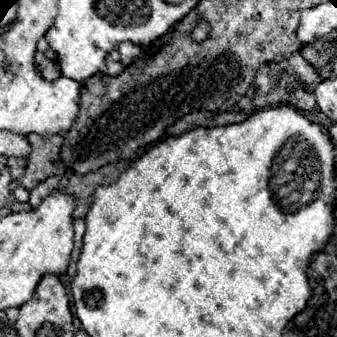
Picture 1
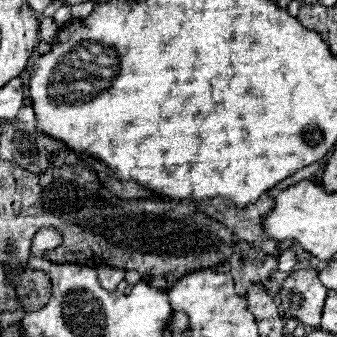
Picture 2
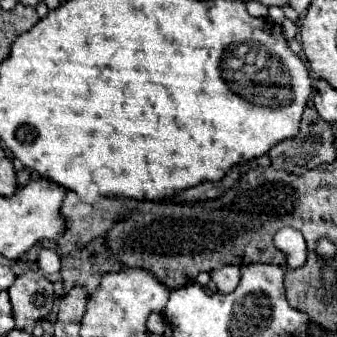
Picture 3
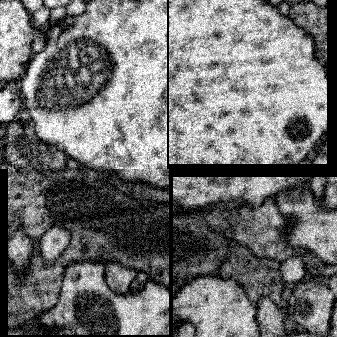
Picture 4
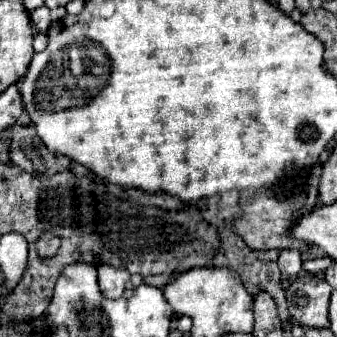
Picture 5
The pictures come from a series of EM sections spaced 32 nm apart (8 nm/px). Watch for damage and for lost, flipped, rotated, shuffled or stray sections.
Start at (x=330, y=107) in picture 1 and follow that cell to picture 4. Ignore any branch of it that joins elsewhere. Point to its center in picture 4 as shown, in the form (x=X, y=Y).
(x=2, y=109)

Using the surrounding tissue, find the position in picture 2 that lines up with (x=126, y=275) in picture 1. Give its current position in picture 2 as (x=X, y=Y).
(x=275, y=127)

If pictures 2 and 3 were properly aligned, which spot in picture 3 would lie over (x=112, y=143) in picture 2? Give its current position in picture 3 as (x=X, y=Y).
(x=224, y=143)

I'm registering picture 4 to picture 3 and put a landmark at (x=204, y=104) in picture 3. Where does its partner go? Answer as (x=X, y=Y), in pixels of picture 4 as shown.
(x=130, y=104)

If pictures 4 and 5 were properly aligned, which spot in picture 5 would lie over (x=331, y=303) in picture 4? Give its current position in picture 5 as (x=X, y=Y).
(x=327, y=295)

